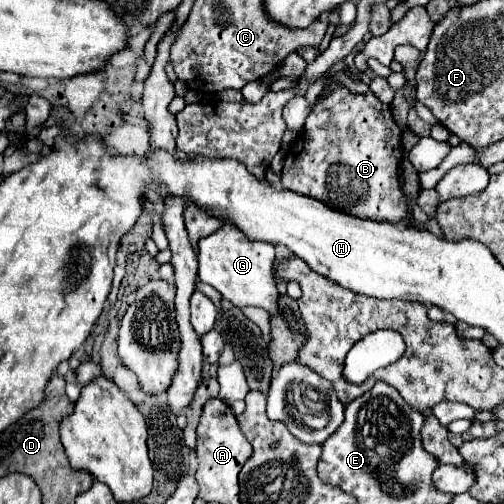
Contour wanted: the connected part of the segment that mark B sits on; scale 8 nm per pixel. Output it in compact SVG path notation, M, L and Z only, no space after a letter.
M335 85L333 91L319 99L309 113L303 135L297 137L293 147L289 147L281 173L281 187L287 191L297 191L299 195L313 197L337 211L355 215L359 219L401 223L407 217L407 203L399 187L399 161L401 161L401 129L391 117L391 107L381 103L371 91L357 95Z

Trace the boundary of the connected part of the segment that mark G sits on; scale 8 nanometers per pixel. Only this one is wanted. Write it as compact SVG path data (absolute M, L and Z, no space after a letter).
M225 223L215 233L207 235L199 241L199 281L209 283L215 287L223 299L231 301L235 307L261 307L269 313L269 317L277 311L277 287L273 281L273 261L275 261L275 247L263 241L251 241L243 235L233 223Z

